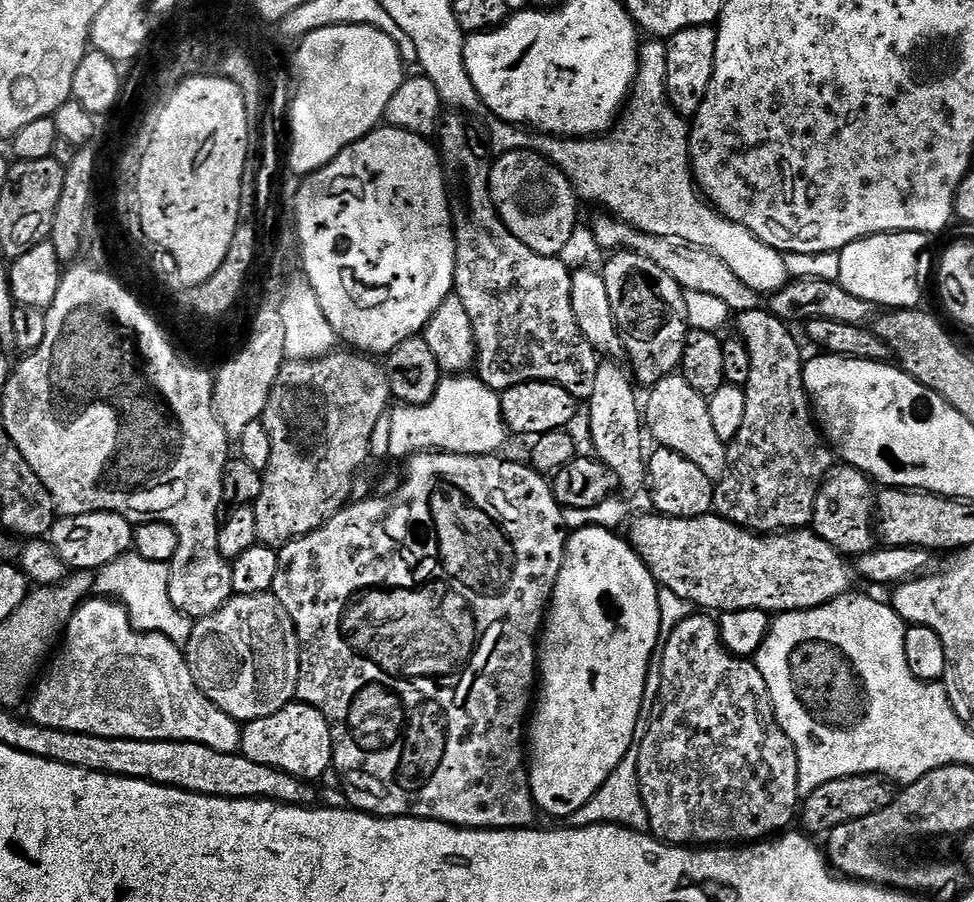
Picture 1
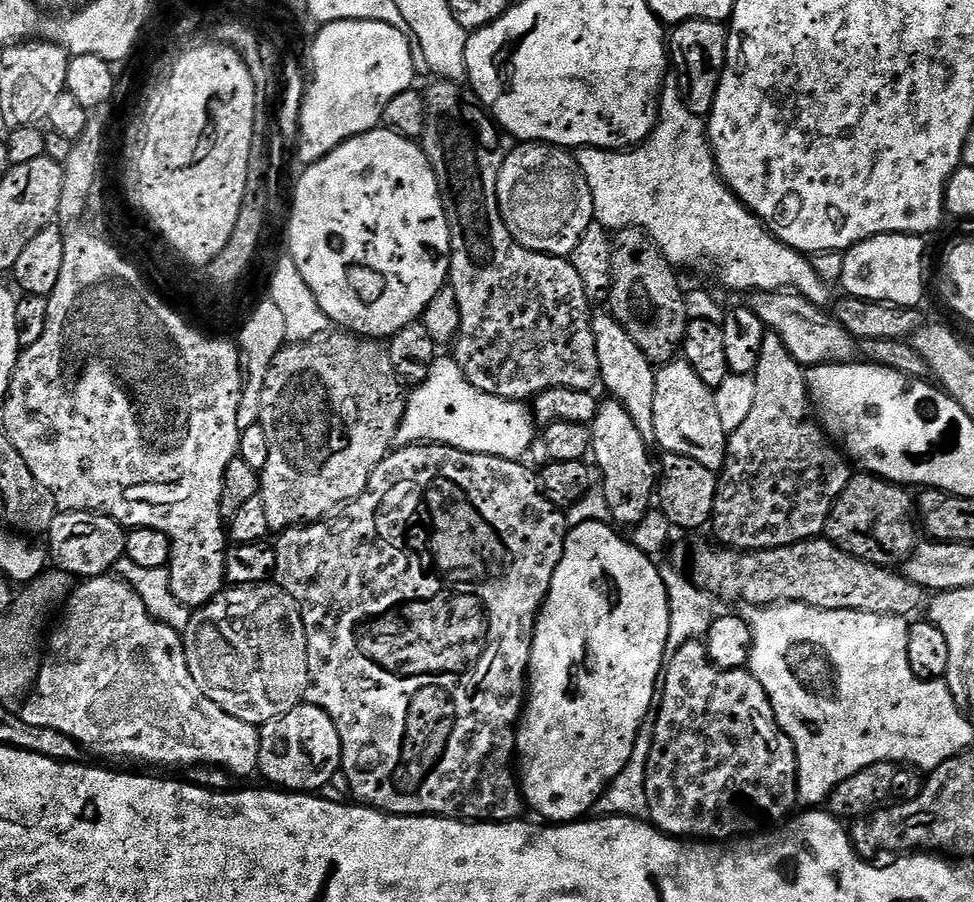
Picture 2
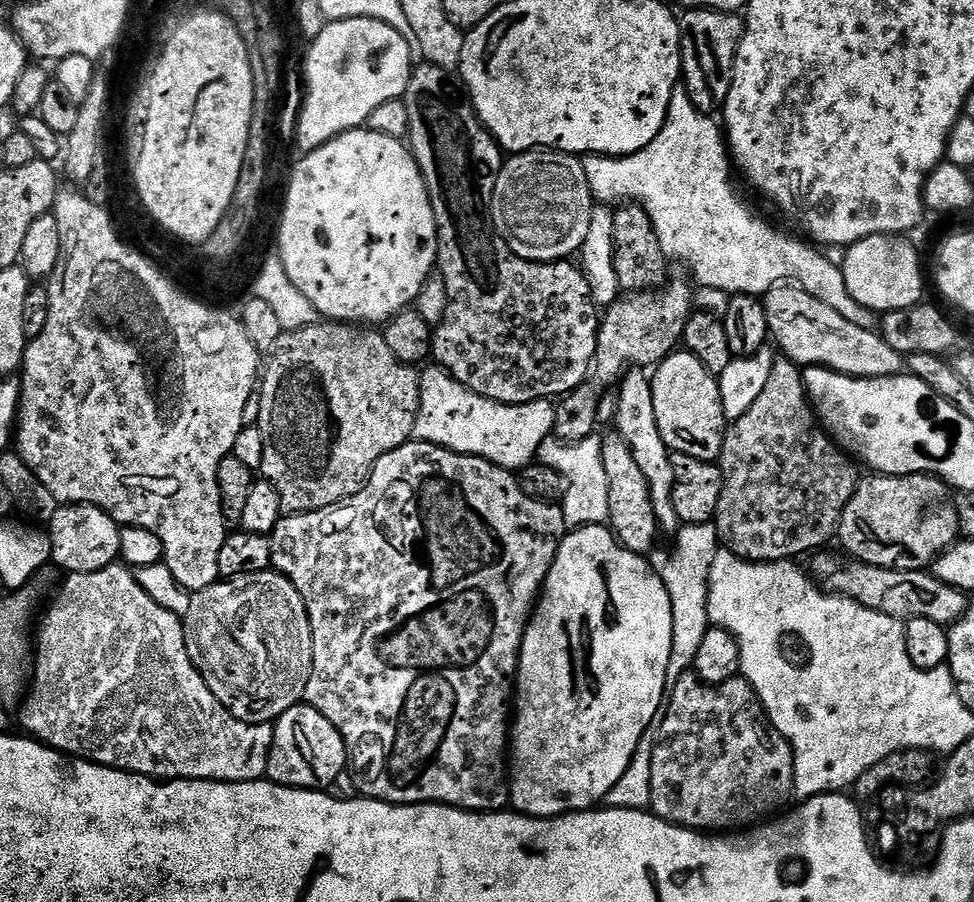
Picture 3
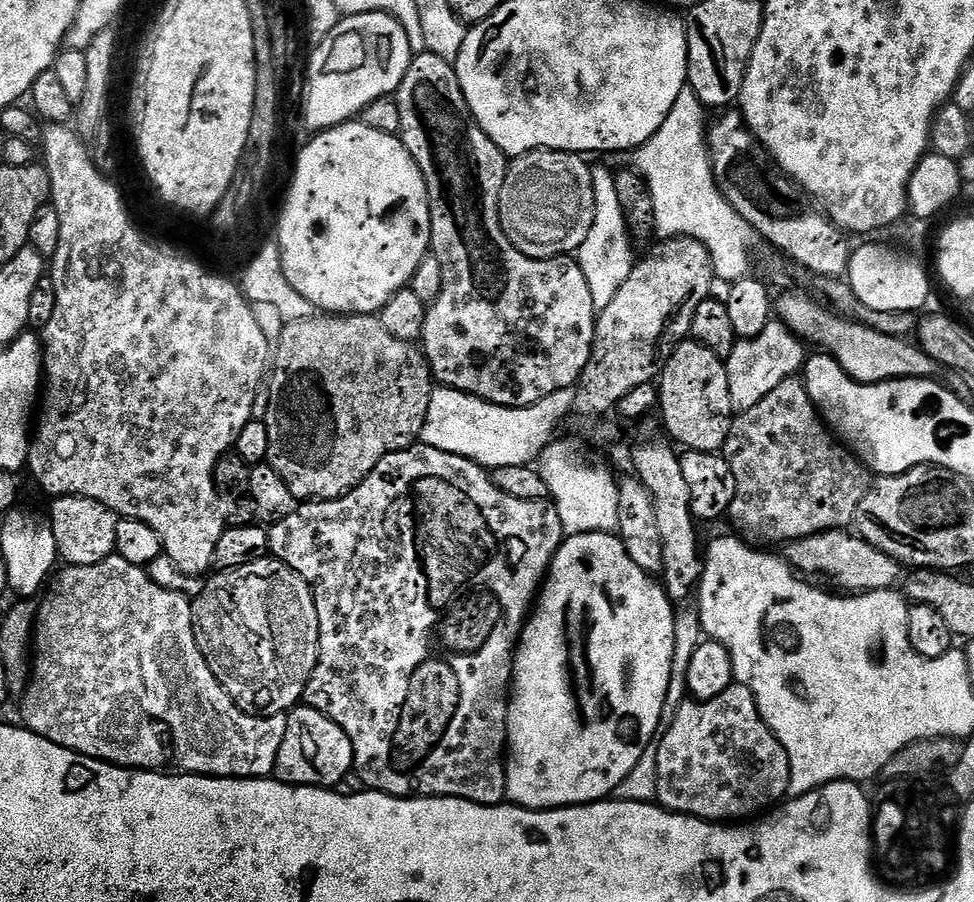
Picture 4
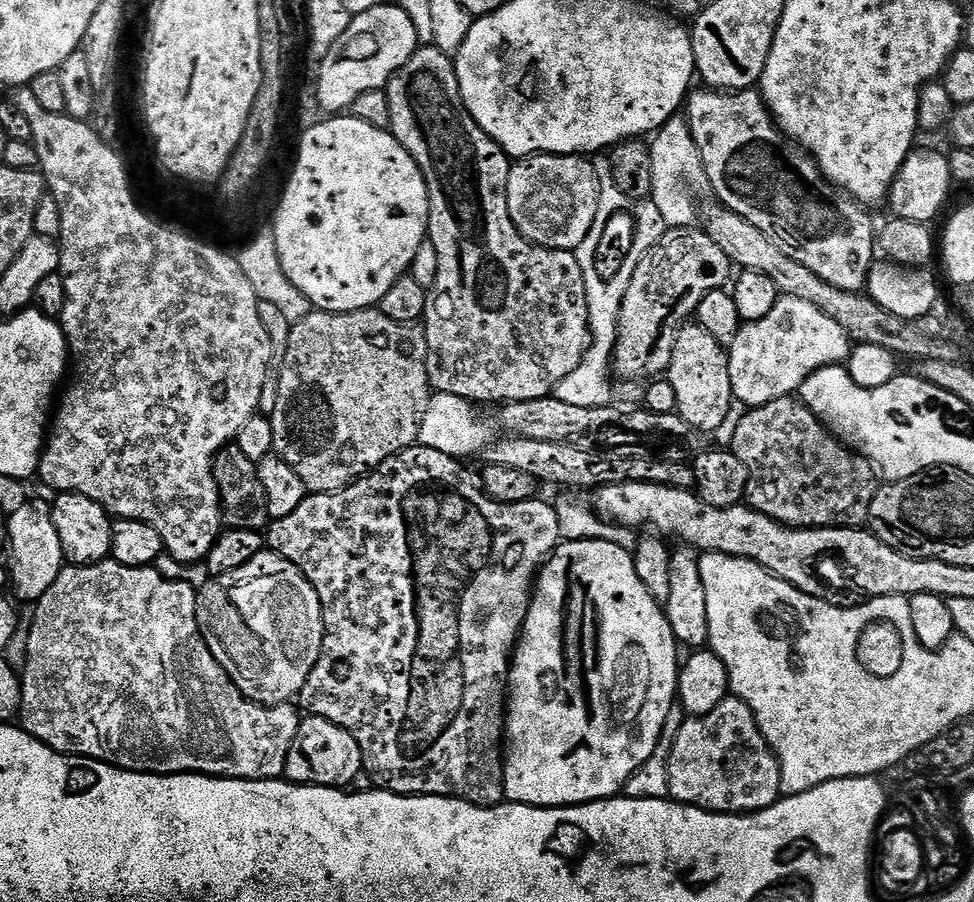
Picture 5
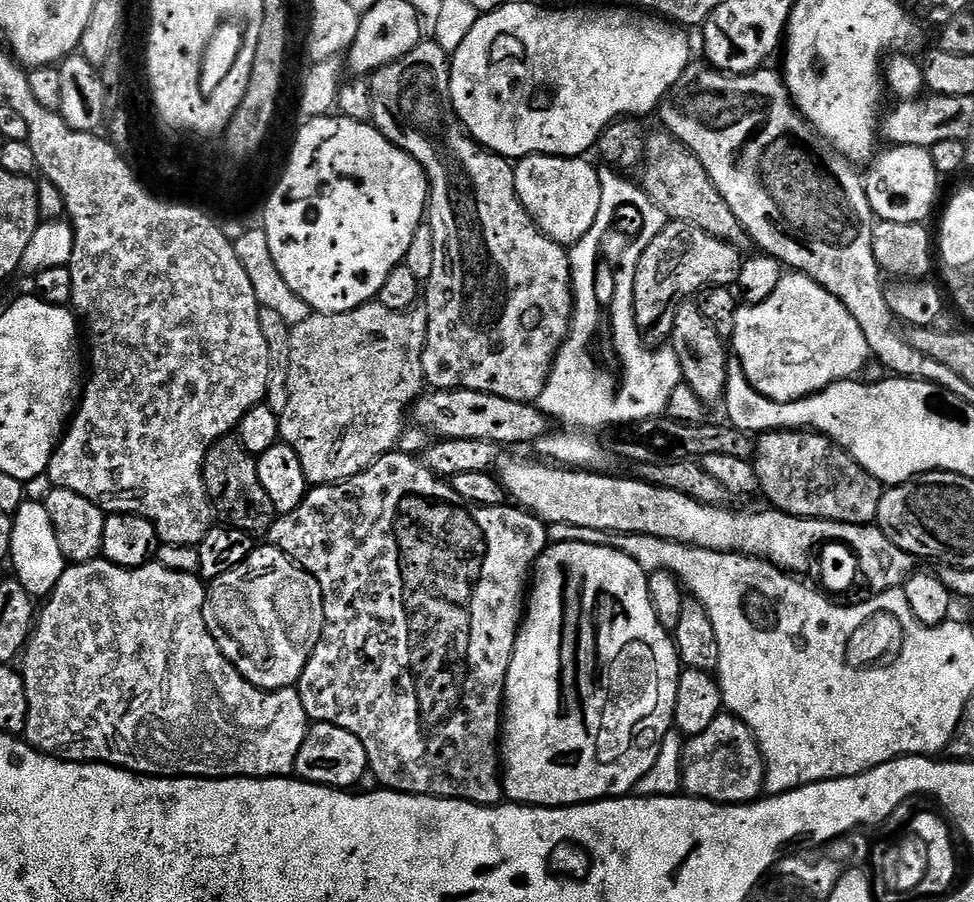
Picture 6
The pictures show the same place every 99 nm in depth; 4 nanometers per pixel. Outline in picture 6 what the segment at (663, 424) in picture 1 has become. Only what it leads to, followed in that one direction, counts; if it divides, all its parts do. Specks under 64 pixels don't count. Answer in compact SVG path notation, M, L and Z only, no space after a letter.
M685 302L678 306L674 314L674 326L670 333L670 347L678 354L680 369L684 375L683 383L688 384L694 394L705 406L719 405L724 398L726 378L728 377L729 349L725 337L706 318L702 318L702 310L695 302Z

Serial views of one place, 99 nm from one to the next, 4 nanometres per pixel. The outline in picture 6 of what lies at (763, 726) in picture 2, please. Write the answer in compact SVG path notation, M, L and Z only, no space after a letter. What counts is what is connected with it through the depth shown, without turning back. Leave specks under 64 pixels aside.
M722 714L702 730L702 734L687 737L682 758L682 788L689 796L702 800L712 800L715 804L751 804L753 800L761 799L765 791L764 773L766 765L760 746L756 743L754 734L737 716Z

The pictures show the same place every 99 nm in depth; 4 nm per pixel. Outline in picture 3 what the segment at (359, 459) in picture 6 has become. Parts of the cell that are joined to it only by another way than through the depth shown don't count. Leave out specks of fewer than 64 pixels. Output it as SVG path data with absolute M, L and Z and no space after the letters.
M321 322L302 330L281 331L270 352L272 357L267 357L258 384L258 427L264 439L259 471L278 490L285 513L317 512L356 495L368 483L378 458L413 439L421 373L413 365L394 358L394 350L386 346L375 327Z

